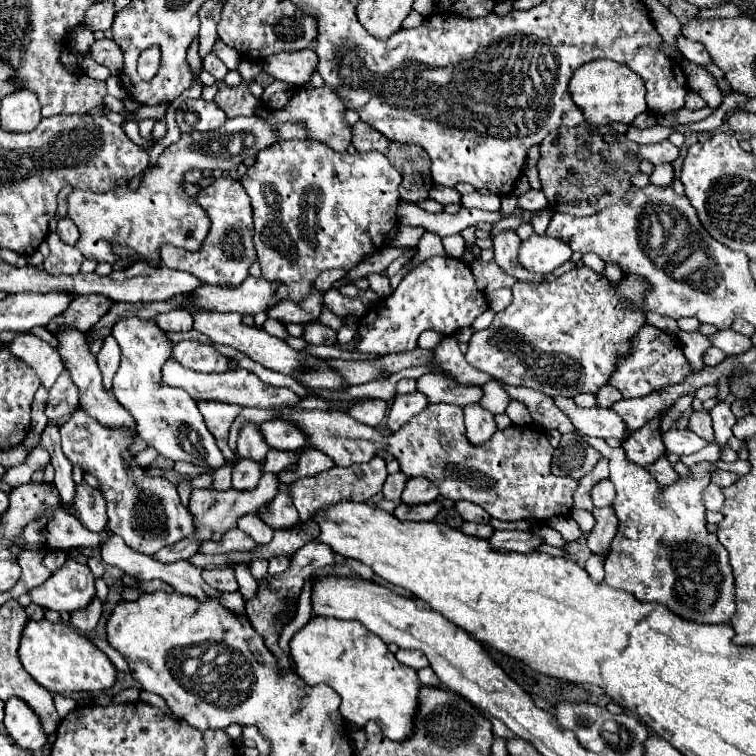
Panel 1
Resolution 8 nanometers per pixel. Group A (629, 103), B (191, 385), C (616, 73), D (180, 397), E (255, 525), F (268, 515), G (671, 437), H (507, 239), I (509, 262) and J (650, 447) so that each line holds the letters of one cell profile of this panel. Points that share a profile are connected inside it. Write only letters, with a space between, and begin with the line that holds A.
A C
B
D
E
F
G
H I
J

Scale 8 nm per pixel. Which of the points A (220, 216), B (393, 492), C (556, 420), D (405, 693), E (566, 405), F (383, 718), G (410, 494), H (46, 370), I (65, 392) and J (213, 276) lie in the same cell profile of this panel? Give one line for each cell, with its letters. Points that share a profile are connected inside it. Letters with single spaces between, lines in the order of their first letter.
A J
B
C
D F
E
G
H
I

